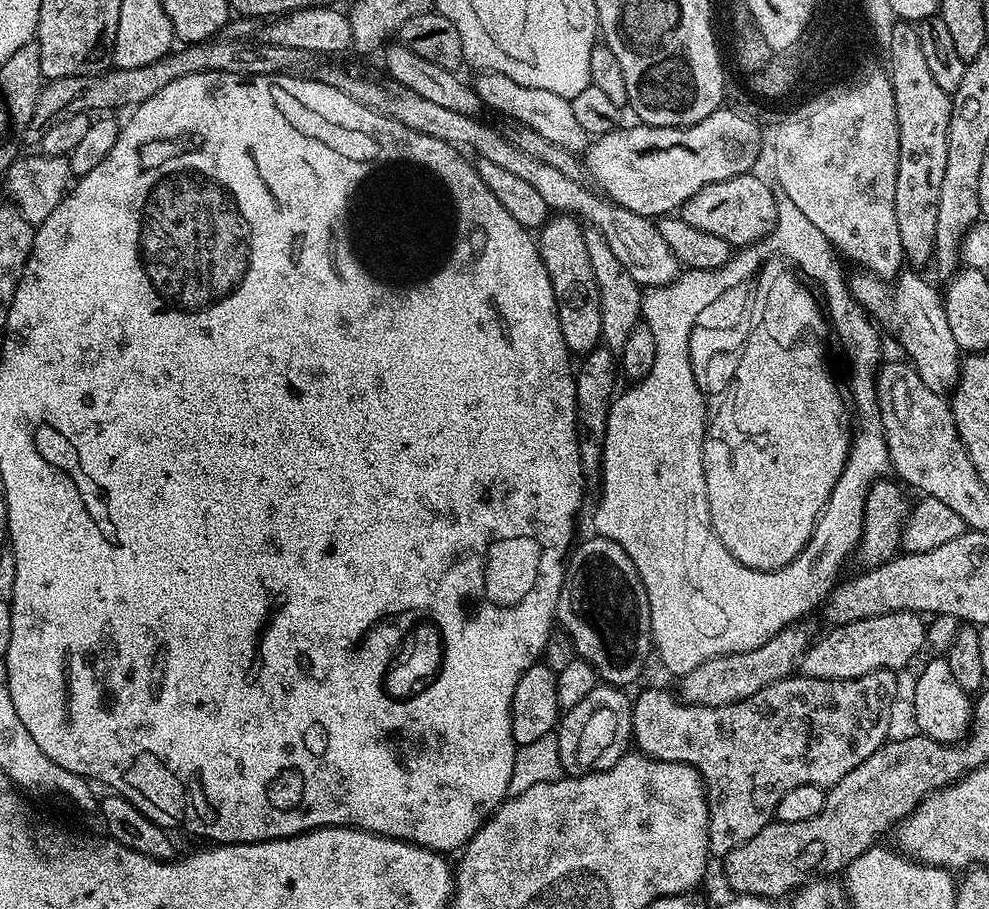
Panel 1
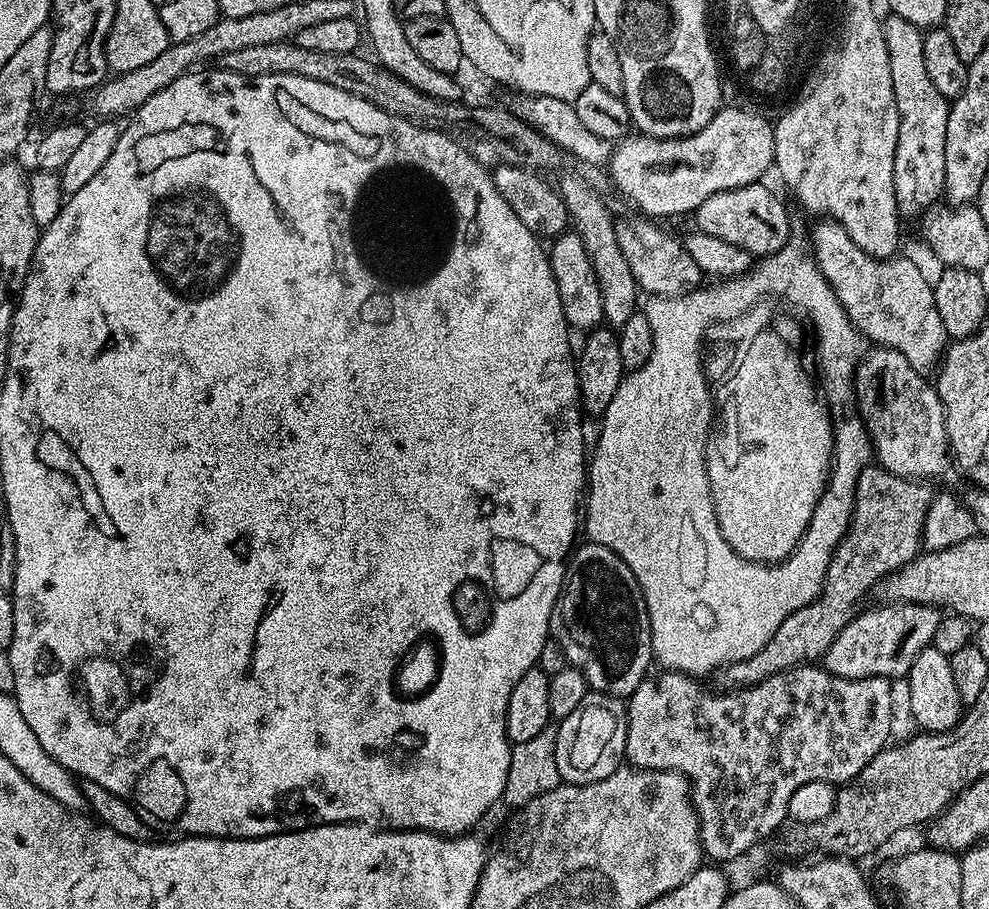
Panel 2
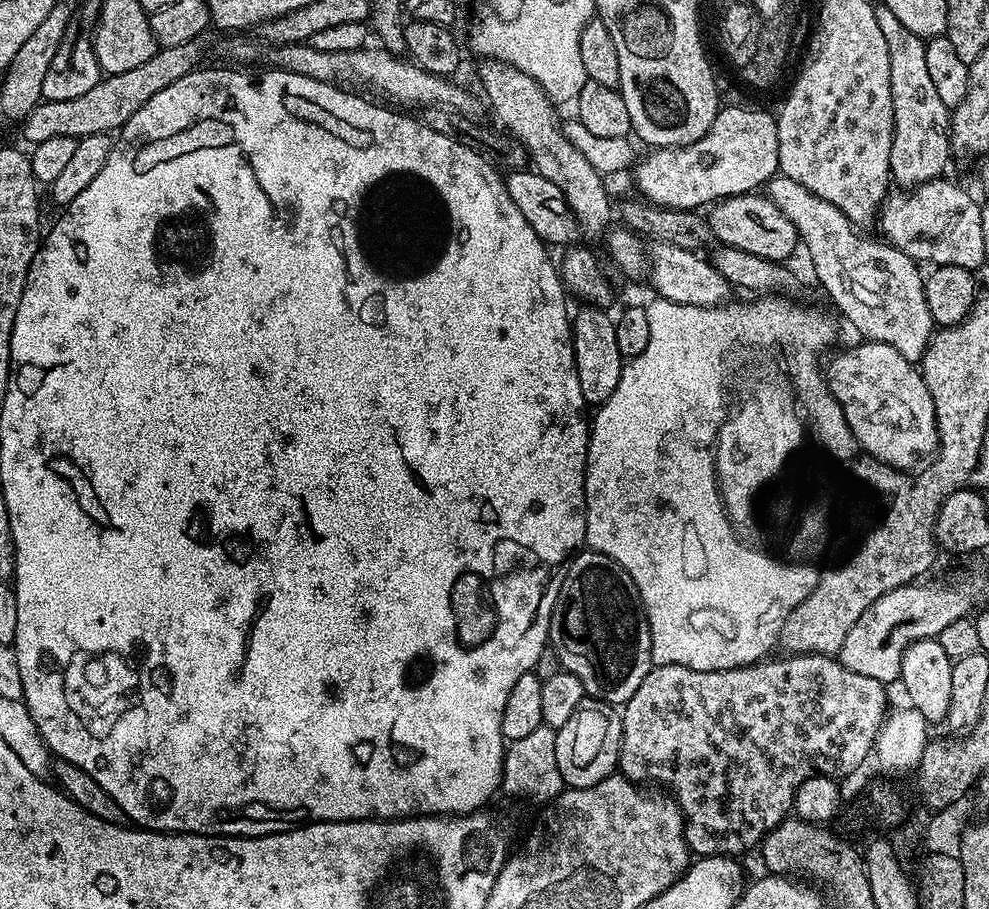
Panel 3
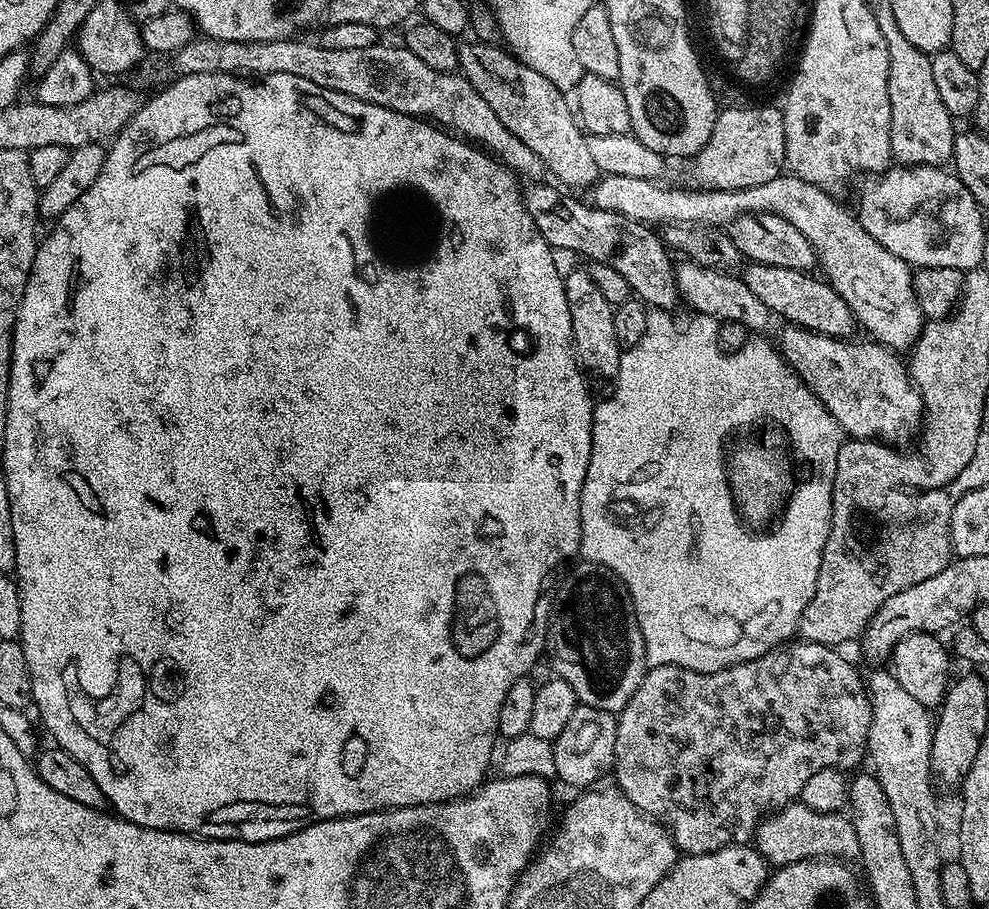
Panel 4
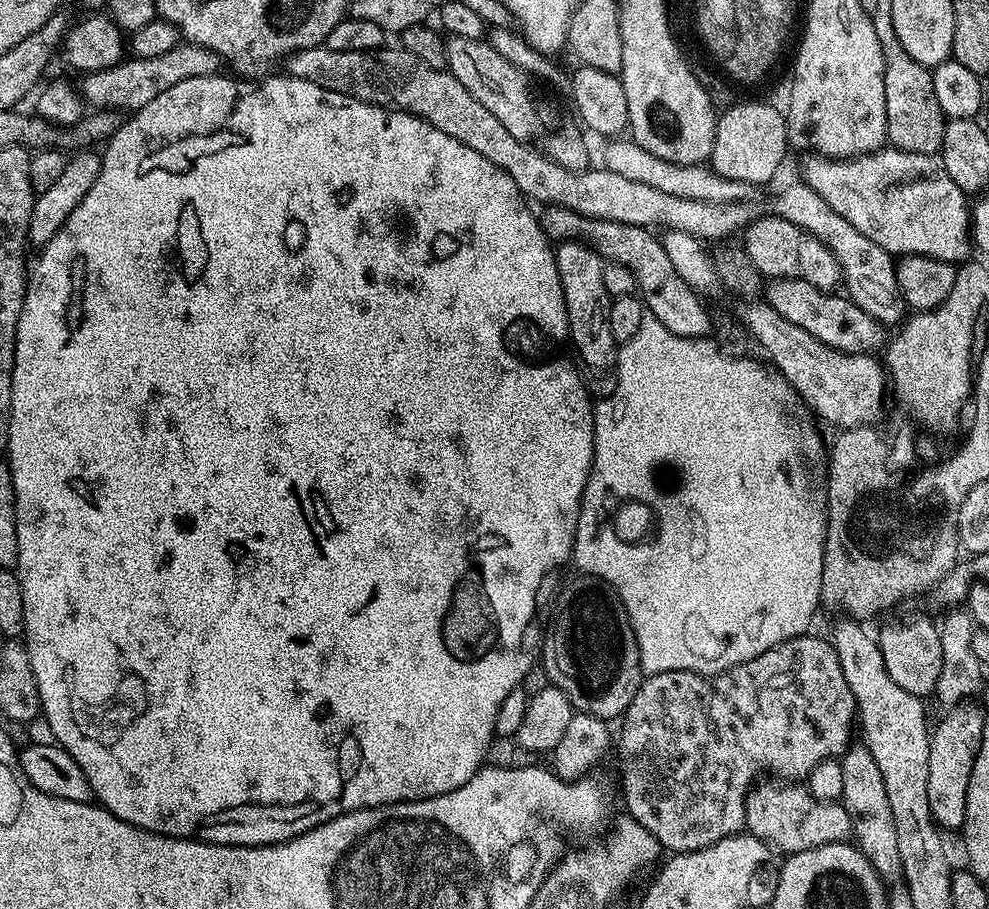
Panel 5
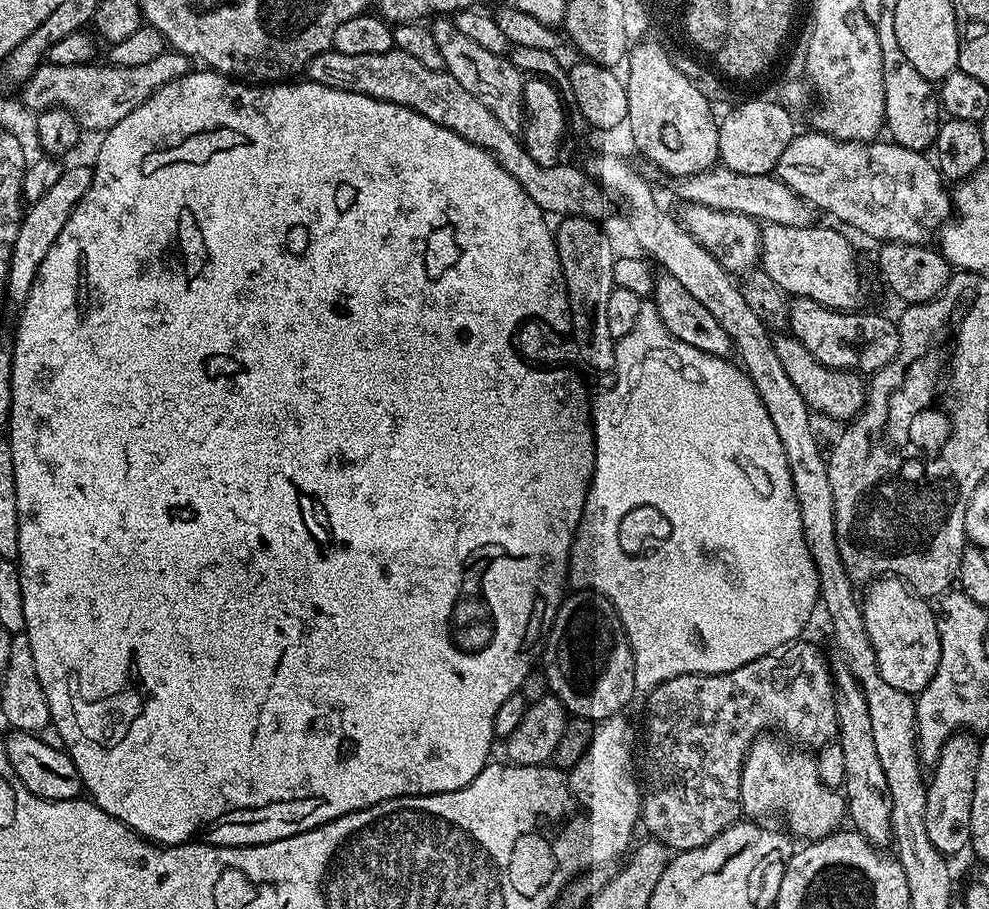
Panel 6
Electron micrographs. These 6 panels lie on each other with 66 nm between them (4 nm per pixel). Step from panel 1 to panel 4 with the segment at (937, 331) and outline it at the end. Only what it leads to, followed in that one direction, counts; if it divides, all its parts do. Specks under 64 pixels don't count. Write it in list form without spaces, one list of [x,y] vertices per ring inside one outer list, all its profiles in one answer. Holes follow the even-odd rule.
[[[781,174],[770,178],[770,182],[762,182],[762,186],[754,186],[753,188],[743,188],[742,190],[696,190],[700,192],[690,192],[686,188],[659,188],[661,185],[655,180],[647,180],[646,178],[622,178],[621,176],[606,176],[601,175],[600,179],[597,180],[595,188],[591,189],[590,200],[595,207],[601,208],[602,210],[614,210],[618,214],[622,214],[626,218],[634,218],[638,222],[649,226],[667,226],[670,224],[700,224],[704,228],[714,228],[717,230],[727,229],[729,224],[732,224],[738,218],[745,216],[747,212],[772,212],[776,216],[786,218],[786,222],[790,222],[790,226],[794,226],[794,230],[798,230],[798,234],[802,234],[802,238],[806,238],[806,242],[810,242],[810,246],[815,251],[816,258],[818,261],[819,271],[826,277],[832,289],[840,295],[842,302],[846,302],[846,306],[850,306],[850,310],[856,316],[856,323],[862,329],[865,328],[869,332],[867,334],[877,344],[882,344],[888,349],[893,349],[897,353],[904,354],[911,349],[912,345],[915,344],[916,340],[920,336],[920,331],[923,330],[926,323],[922,310],[918,306],[918,298],[914,298],[914,290],[912,289],[912,274],[913,269],[909,266],[905,260],[898,258],[894,254],[890,254],[890,250],[886,250],[886,246],[882,246],[882,242],[874,242],[874,238],[870,238],[870,234],[866,234],[864,227],[860,225],[860,221],[856,219],[855,215],[851,211],[848,212],[835,200],[833,193],[826,188],[819,188],[817,184],[811,184],[806,182],[802,178],[791,174]]]

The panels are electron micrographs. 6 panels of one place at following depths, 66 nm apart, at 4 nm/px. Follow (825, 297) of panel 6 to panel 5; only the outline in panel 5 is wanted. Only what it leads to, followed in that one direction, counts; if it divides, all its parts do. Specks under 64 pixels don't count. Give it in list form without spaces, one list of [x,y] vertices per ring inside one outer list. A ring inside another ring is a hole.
[[[763,216],[753,220],[742,232],[744,253],[752,259],[752,265],[761,276],[773,280],[801,280],[825,290],[835,289],[832,287],[841,283],[836,256],[821,240],[786,222],[781,216]]]

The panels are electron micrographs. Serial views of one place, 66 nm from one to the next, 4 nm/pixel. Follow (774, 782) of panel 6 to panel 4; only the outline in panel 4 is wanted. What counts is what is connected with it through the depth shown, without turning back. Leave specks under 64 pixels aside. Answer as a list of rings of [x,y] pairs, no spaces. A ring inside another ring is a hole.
[[[799,802],[785,804],[783,808],[761,820],[760,825],[756,828],[754,847],[764,857],[765,861],[772,866],[793,864],[813,858],[839,858],[844,862],[852,862],[860,855],[858,834],[854,834],[854,826],[847,815],[839,812],[818,814],[816,810],[810,810],[805,804]]]

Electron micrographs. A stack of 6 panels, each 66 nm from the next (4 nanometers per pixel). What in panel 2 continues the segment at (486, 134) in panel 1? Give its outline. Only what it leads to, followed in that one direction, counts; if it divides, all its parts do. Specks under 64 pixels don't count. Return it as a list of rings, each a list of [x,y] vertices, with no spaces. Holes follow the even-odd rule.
[[[620,218],[616,220],[616,234],[618,236],[618,247],[622,249],[622,255],[626,257],[626,262],[630,262],[630,274],[634,274],[637,289],[641,293],[648,292],[649,297],[653,296],[683,296],[692,289],[701,287],[702,273],[698,262],[690,258],[690,254],[684,249],[683,243],[679,239],[675,240],[668,232],[663,232],[659,228],[659,223],[648,218],[640,220],[630,220],[631,218]]]

